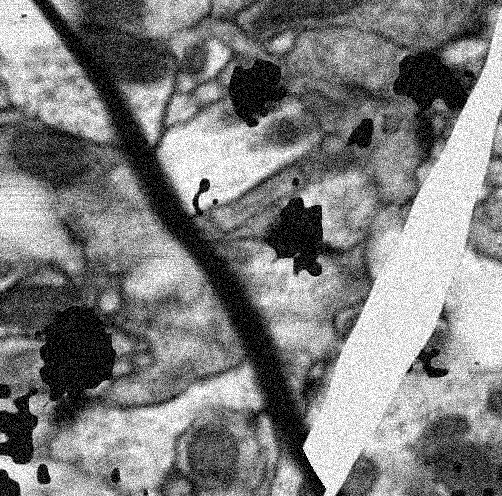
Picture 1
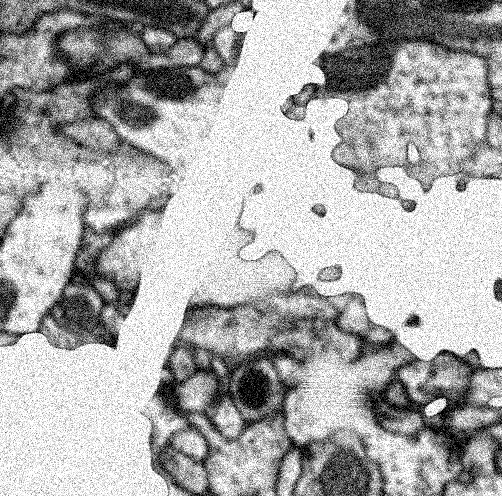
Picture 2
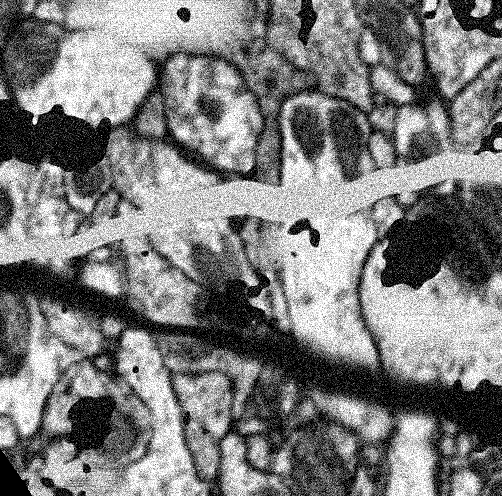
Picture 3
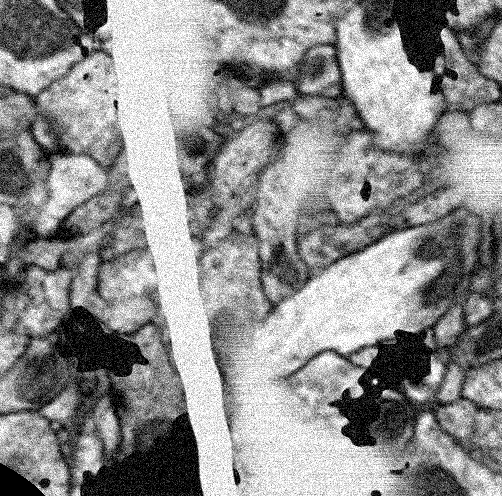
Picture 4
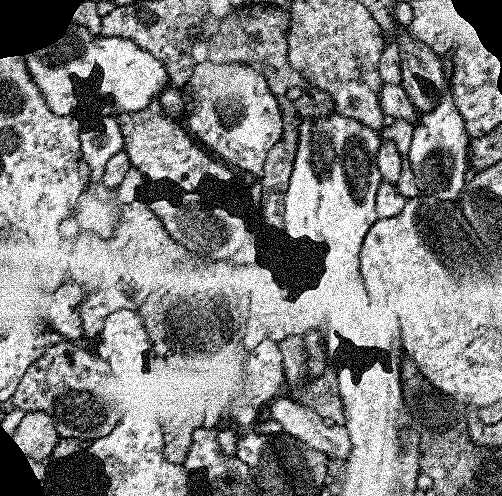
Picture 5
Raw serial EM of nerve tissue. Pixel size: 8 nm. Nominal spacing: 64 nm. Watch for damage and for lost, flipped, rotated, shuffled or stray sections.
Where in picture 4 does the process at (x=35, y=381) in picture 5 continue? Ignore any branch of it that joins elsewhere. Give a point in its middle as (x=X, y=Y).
(x=12, y=172)

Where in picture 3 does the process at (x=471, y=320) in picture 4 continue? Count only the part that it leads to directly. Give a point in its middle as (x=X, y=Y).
(x=370, y=55)

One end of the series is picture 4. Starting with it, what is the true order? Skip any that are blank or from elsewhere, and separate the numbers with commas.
4, 2, 1, 3, 5

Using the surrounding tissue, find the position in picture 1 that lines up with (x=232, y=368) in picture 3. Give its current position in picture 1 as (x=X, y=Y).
(x=180, y=329)

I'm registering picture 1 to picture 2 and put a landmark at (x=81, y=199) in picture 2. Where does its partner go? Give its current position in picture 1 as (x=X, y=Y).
(x=366, y=222)

